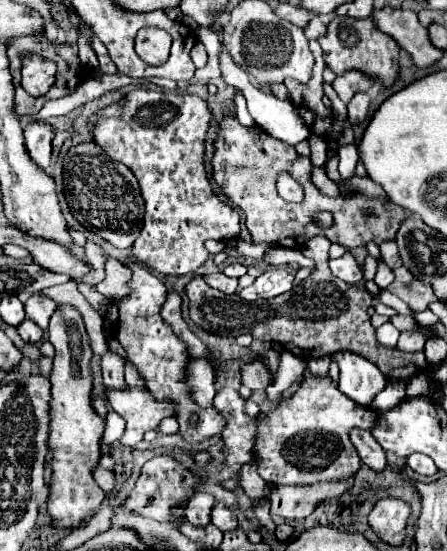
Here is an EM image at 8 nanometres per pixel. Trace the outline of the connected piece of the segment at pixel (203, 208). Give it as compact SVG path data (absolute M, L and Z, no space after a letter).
M141 89L123 97L119 103L103 109L95 123L93 141L115 161L125 163L139 181L141 195L145 199L145 219L139 237L133 243L133 259L153 273L161 275L187 275L195 273L209 253L203 247L207 239L229 241L239 237L239 215L233 207L221 203L213 191L211 181L203 167L203 139L209 127L211 115L207 105L197 95L179 95L173 91Z

